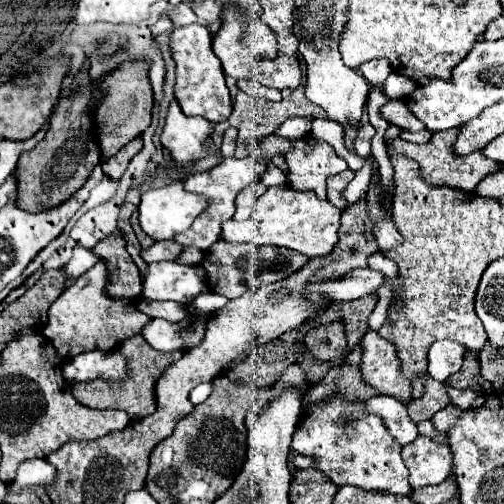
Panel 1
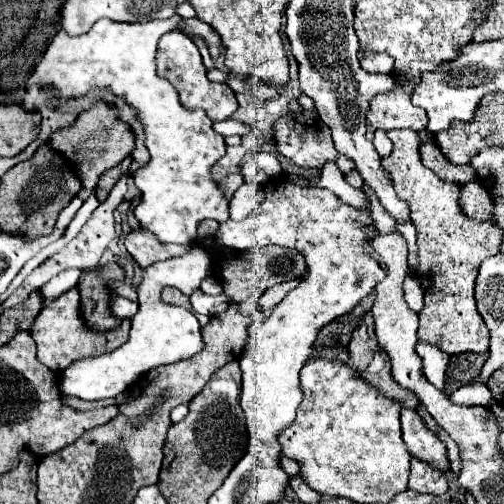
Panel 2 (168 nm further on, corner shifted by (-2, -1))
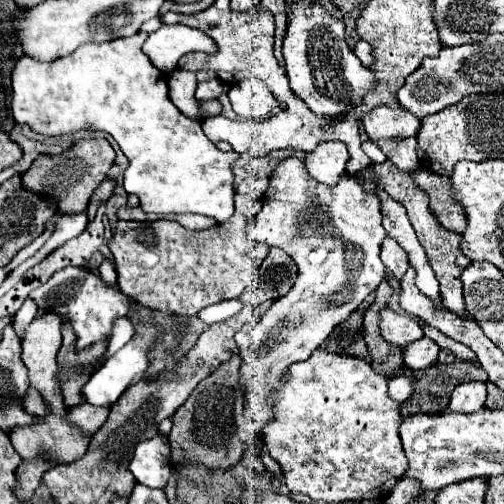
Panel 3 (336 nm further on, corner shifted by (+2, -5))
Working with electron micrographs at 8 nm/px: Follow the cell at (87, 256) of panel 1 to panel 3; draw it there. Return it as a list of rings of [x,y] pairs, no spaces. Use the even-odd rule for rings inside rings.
[[[25,299],[23,307],[17,311],[15,321],[13,321],[13,329],[17,331],[17,335],[19,335],[19,337],[23,337],[23,335],[25,335],[25,327],[27,327],[35,317],[37,317],[37,313],[39,313],[37,303],[33,303],[33,299]]]

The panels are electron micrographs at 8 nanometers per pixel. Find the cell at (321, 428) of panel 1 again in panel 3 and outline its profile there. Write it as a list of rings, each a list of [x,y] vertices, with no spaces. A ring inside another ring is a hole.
[[[317,349],[309,359],[293,363],[289,381],[273,395],[275,421],[263,429],[269,455],[283,467],[283,479],[291,493],[303,493],[313,501],[383,501],[409,467],[401,439],[401,403],[387,395],[387,379],[371,369],[363,359],[327,353]]]

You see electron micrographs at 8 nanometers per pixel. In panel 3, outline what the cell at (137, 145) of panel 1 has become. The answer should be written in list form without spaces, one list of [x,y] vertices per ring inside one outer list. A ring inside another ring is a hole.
[[[105,179],[105,181],[103,181],[103,183],[93,191],[91,201],[89,201],[89,207],[87,207],[89,221],[95,217],[95,213],[97,213],[99,205],[101,205],[103,201],[107,201],[107,199],[109,199],[109,195],[113,193],[113,189],[115,189],[115,179]]]

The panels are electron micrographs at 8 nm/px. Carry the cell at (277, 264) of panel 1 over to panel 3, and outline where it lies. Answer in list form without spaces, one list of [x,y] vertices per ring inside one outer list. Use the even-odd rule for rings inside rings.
[[[271,247],[269,255],[261,263],[257,289],[245,291],[239,297],[239,301],[243,301],[245,305],[247,303],[249,305],[251,303],[261,305],[263,301],[267,301],[271,297],[283,297],[291,289],[295,277],[297,277],[297,267],[295,267],[293,259],[285,251],[281,251],[277,247]]]

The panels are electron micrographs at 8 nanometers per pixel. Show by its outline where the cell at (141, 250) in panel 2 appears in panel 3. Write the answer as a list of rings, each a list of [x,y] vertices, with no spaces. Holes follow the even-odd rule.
[[[237,193],[235,215],[231,215],[225,223],[217,223],[215,227],[205,231],[189,231],[175,221],[117,221],[115,235],[109,241],[109,249],[115,257],[121,291],[151,309],[179,315],[183,317],[183,321],[191,315],[197,315],[197,311],[207,305],[239,297],[257,279],[259,265],[267,257],[269,249],[267,245],[261,245],[251,237],[251,221],[259,211],[259,197]]]

